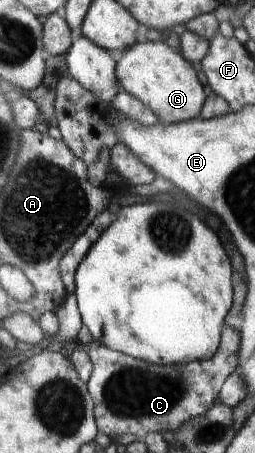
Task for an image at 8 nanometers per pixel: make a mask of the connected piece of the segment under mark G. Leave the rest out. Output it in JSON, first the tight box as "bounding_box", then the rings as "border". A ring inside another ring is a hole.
{"bounding_box":[116,40,206,125],"border":[[[163,40],[137,42],[116,55],[116,77],[123,90],[147,105],[165,125],[199,118],[206,99],[192,64]]]}

